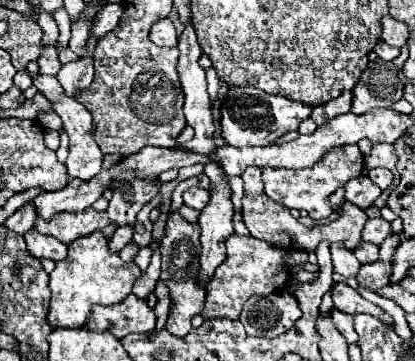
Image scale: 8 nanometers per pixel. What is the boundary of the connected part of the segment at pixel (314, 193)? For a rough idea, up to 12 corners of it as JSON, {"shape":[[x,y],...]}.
{"shape":[[356,144],[330,150],[310,168],[262,170],[278,204],[332,214],[330,194],[364,170]]}

